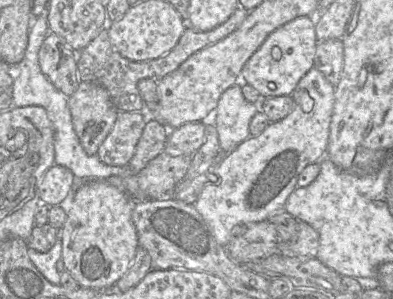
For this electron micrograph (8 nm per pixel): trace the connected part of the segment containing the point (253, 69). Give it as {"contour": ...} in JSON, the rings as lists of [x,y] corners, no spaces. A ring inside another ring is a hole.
{"contour":[[[297,17],[265,39],[243,66],[241,82],[253,86],[265,98],[292,95],[301,78],[314,66],[316,47],[315,17]]]}

